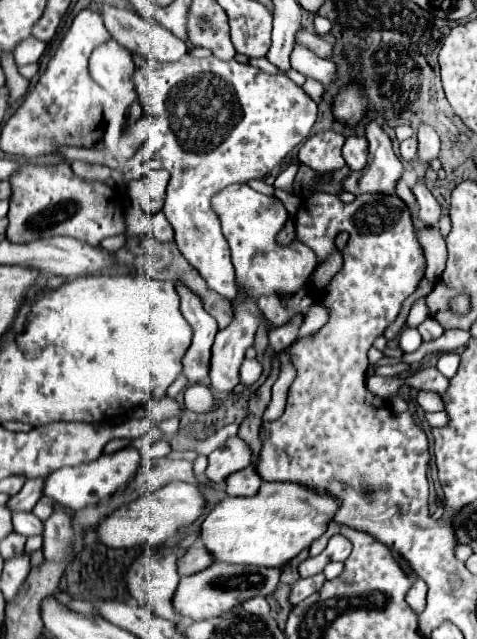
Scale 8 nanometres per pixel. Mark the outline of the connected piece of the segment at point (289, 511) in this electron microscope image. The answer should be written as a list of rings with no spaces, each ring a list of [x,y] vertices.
[[[263,481],[261,489],[253,497],[225,497],[223,501],[219,501],[201,523],[201,541],[205,549],[213,555],[213,561],[233,563],[233,565],[281,567],[325,533],[335,511],[337,511],[337,503],[327,495],[319,495],[315,491],[311,493],[309,489],[295,485],[295,483]]]

